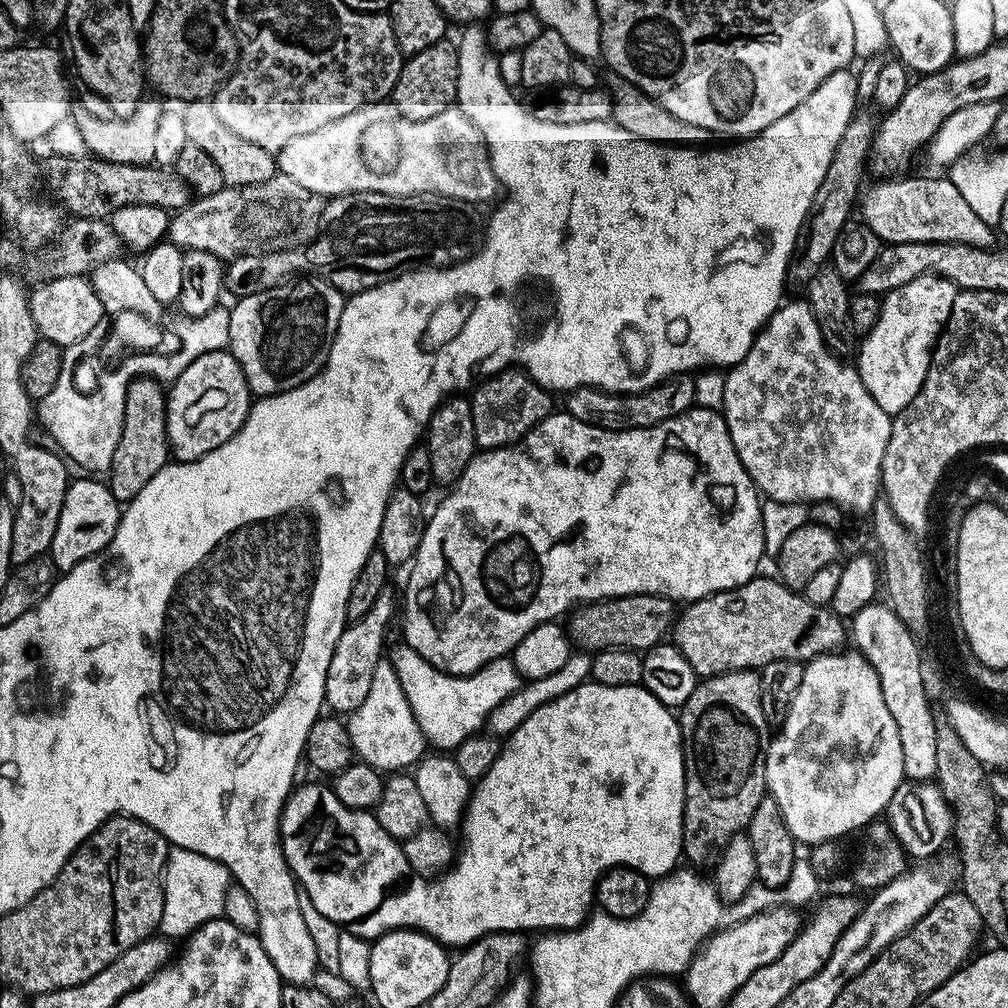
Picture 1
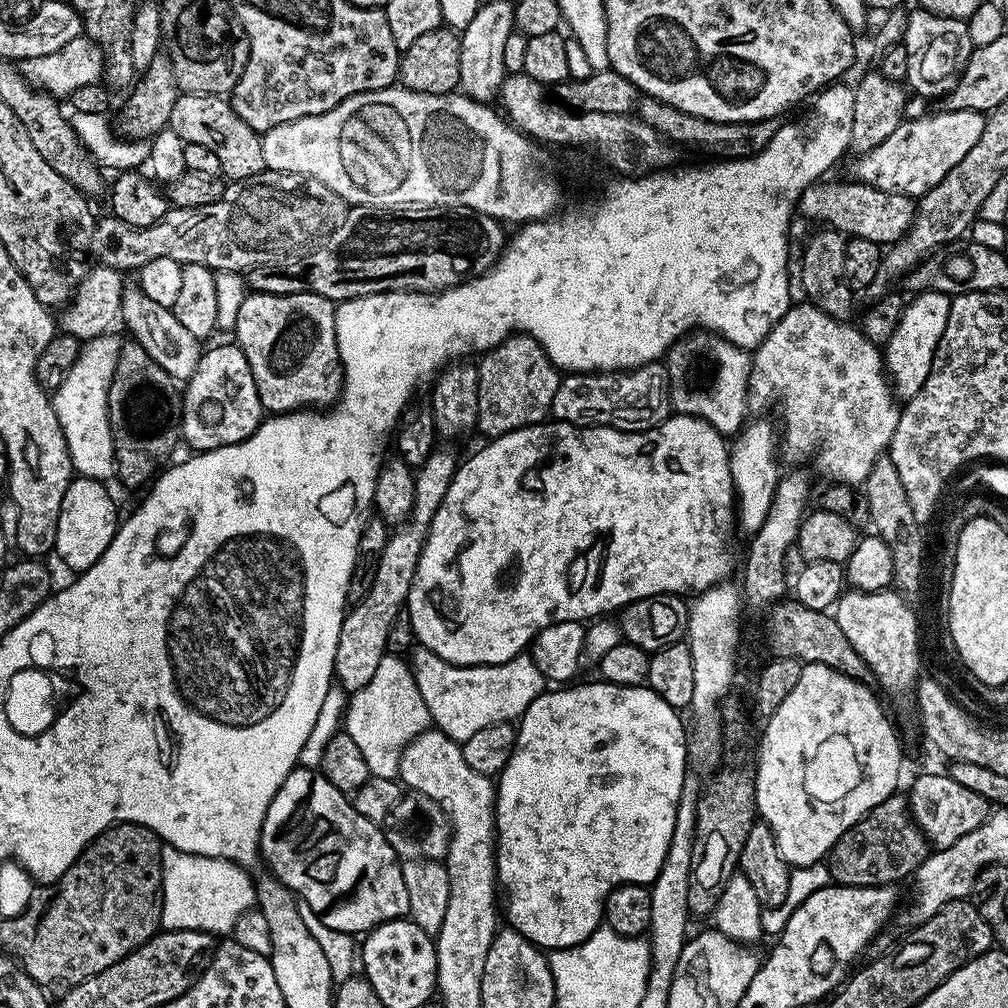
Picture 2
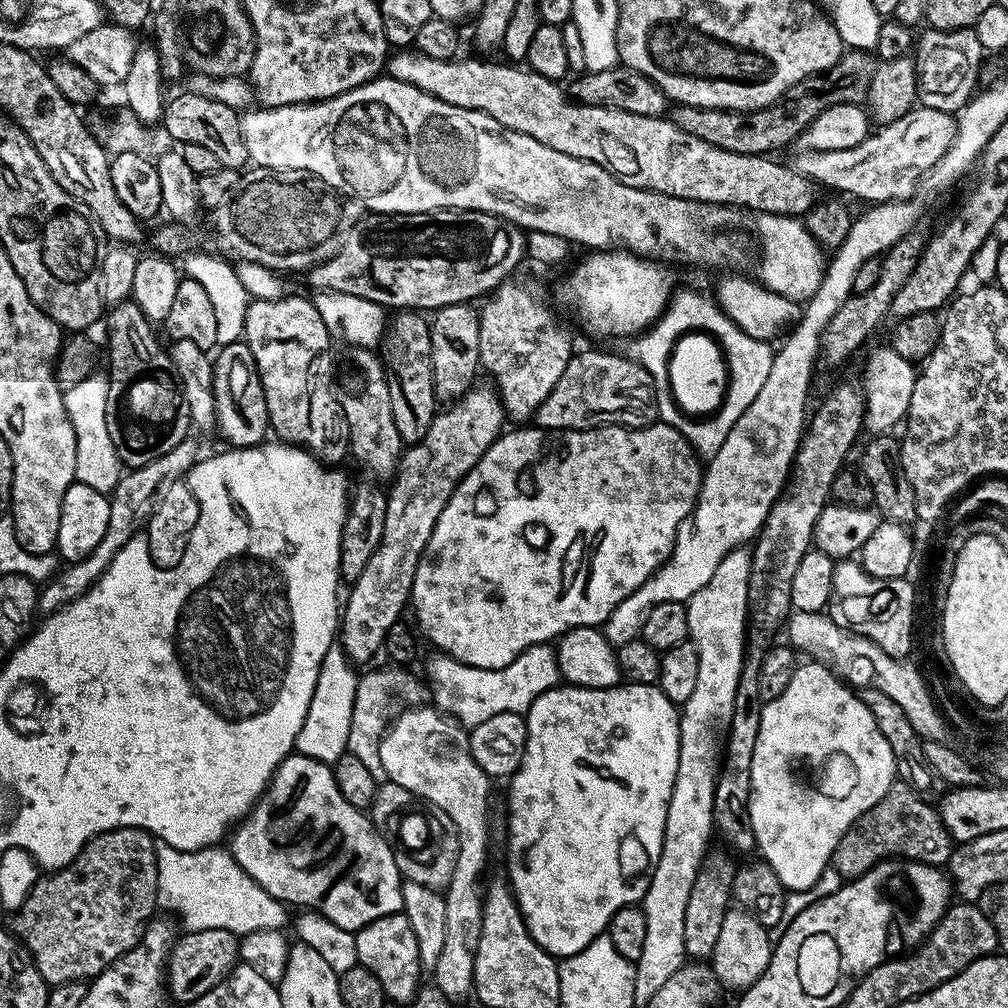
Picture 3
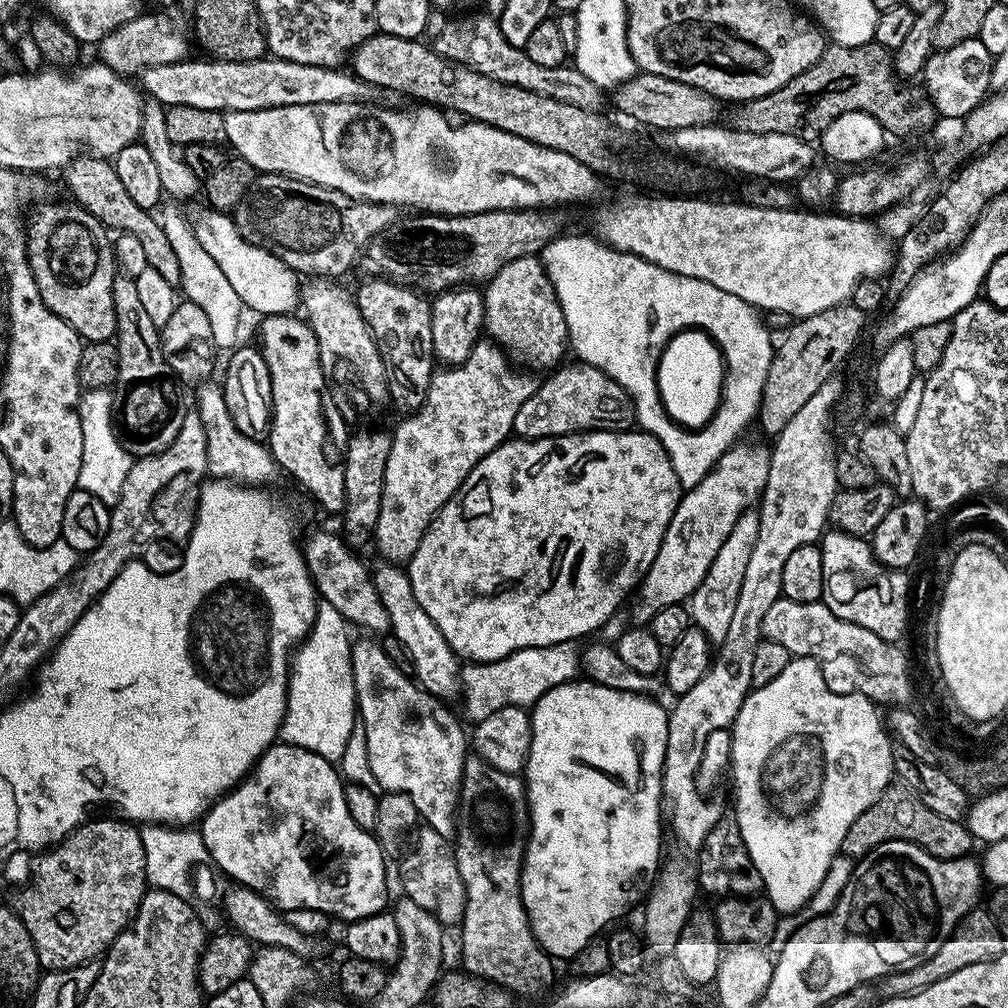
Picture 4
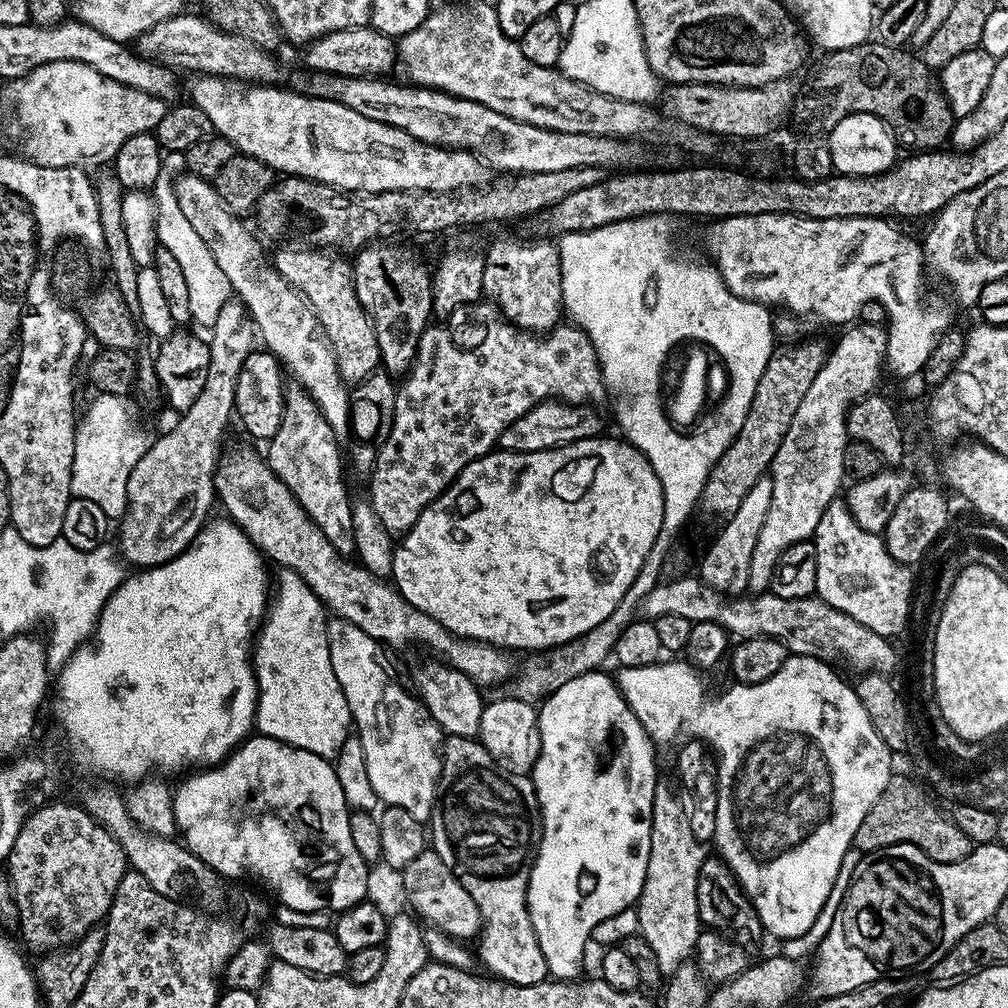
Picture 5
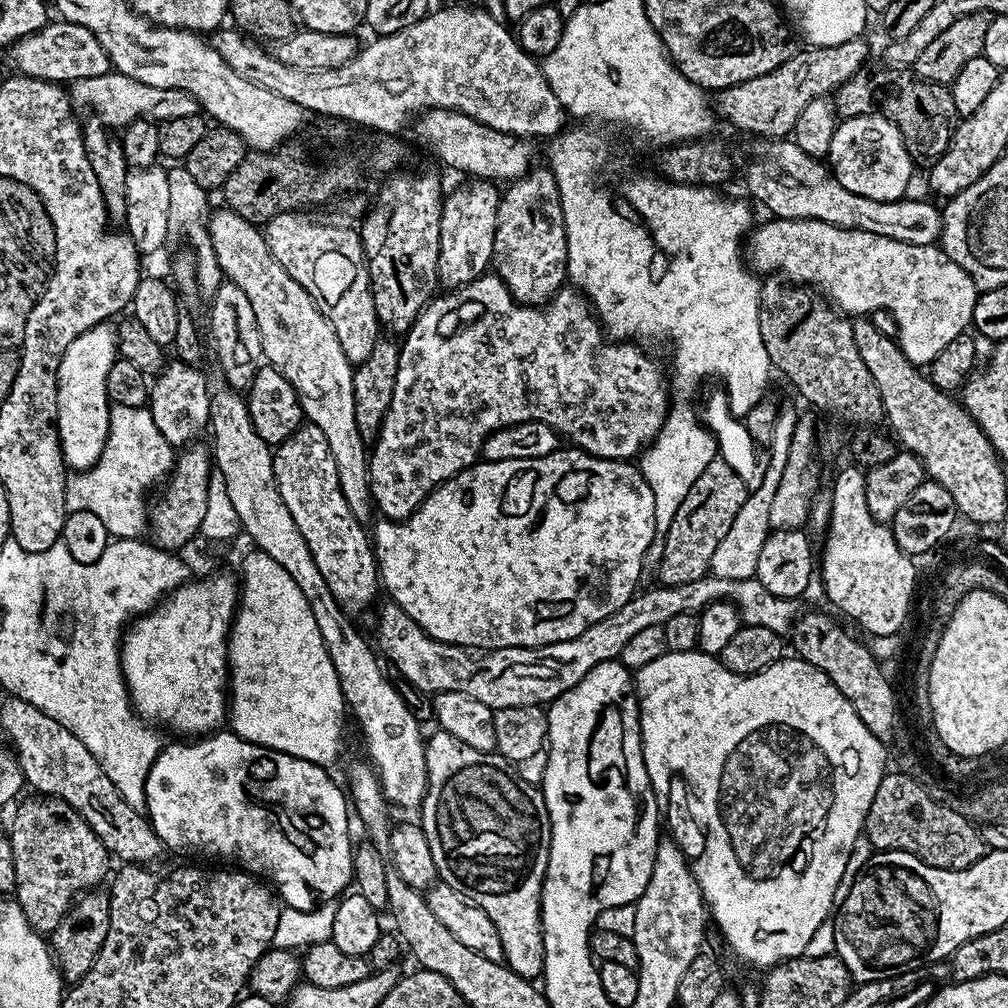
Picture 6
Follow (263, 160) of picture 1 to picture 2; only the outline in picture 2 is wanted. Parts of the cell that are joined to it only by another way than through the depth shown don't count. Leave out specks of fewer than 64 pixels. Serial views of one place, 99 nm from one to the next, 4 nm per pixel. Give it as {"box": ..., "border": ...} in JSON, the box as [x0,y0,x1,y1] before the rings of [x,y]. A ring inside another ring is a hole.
{"box":[168,92,265,181],"border":[[[193,92],[177,95],[174,110],[170,110],[168,127],[172,128],[174,134],[178,134],[178,138],[185,144],[207,146],[218,158],[221,173],[229,181],[248,179],[265,170],[264,159],[262,158],[261,133],[256,132],[250,126],[246,126],[246,122],[242,122],[242,118],[238,118],[238,114],[232,109],[231,103],[224,96],[203,96]]]}

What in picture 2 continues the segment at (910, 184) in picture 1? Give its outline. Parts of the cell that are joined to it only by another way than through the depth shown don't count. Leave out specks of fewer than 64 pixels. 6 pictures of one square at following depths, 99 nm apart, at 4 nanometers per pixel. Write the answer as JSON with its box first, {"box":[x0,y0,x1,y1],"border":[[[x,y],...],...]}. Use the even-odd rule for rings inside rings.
{"box":[798,182,916,246],"border":[[[817,182],[810,185],[799,198],[798,212],[808,220],[821,220],[819,223],[824,226],[831,226],[837,232],[843,232],[845,237],[870,238],[870,242],[881,246],[891,246],[900,240],[908,232],[916,218],[916,204],[913,197],[902,193],[890,193],[880,190],[872,185],[861,182],[854,184],[824,184],[828,182]]]}

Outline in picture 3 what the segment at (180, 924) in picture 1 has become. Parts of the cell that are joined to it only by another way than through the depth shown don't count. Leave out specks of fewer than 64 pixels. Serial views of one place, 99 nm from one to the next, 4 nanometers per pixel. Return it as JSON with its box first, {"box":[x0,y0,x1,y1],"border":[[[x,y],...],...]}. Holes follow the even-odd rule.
{"box":[156,846,285,936],"border":[[[167,846],[157,847],[156,850],[156,890],[161,905],[165,904],[189,932],[198,930],[230,930],[237,936],[245,936],[254,930],[274,928],[283,929],[285,905],[275,900],[270,893],[262,890],[254,878],[250,878],[238,866],[231,853],[220,846],[198,848],[194,852],[182,852],[178,848]]]}

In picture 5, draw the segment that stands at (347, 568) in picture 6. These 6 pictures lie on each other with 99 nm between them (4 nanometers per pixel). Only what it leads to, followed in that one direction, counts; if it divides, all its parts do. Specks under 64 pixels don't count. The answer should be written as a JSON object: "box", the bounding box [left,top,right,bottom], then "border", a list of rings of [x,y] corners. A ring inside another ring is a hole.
{"box":[266,386,355,556],"border":[[[299,386],[287,389],[284,398],[284,417],[278,430],[267,445],[266,459],[272,473],[298,498],[302,510],[316,523],[318,530],[326,534],[330,546],[344,556],[355,553],[354,526],[352,525],[352,500],[340,475],[346,472],[346,464],[340,461],[341,441],[337,440],[330,422],[318,410],[318,406]]]}

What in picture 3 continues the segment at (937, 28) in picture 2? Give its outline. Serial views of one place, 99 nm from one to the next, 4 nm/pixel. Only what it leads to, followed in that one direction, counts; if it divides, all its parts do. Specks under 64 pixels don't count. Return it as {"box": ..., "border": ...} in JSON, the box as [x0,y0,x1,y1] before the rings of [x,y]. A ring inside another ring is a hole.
{"box":[914,28,986,113],"border":[[[928,28],[919,33],[914,44],[916,61],[916,90],[921,105],[934,110],[959,113],[972,99],[980,80],[980,63],[986,59],[982,42],[978,42],[972,28],[962,30],[938,30]]]}

